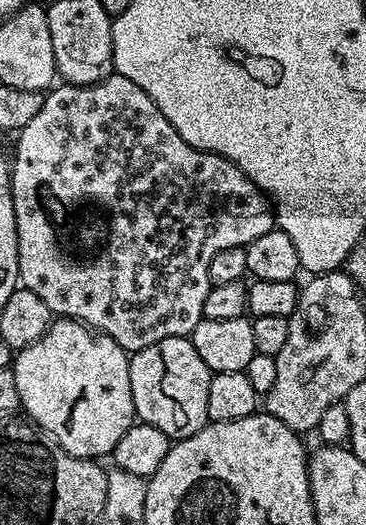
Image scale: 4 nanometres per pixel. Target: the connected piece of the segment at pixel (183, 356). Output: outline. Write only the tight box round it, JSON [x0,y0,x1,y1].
[128,337,212,442]

